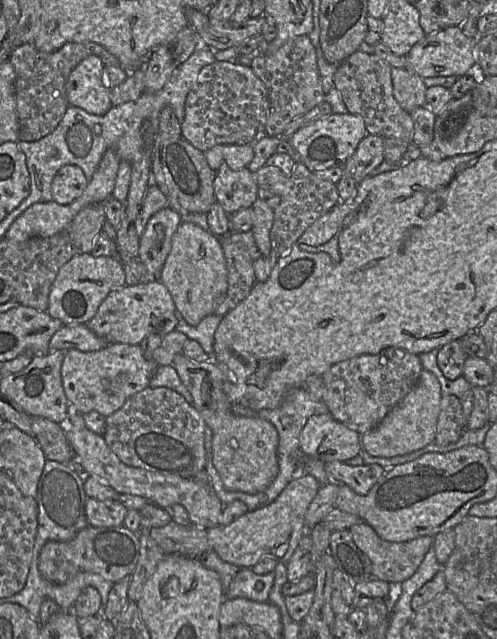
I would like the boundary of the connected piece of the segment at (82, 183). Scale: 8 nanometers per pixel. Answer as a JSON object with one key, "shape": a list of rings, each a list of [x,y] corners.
{"shape":[[[64,165],[57,171],[52,182],[53,200],[62,205],[69,204],[82,195],[87,183],[85,173],[79,166]]]}

